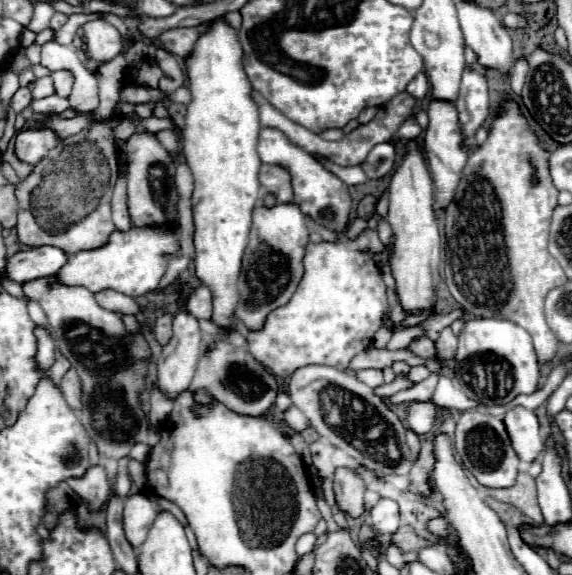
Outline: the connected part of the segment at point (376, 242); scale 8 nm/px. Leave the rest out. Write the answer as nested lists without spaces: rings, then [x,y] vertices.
[[[365,230],[357,240],[309,244],[305,254],[305,274],[297,286],[295,296],[289,300],[289,304],[269,312],[263,328],[247,332],[247,346],[255,360],[259,360],[271,374],[279,378],[285,378],[293,370],[309,364],[325,364],[349,372],[349,362],[353,356],[373,344],[373,336],[381,326],[381,316],[387,304],[381,272],[371,258],[377,250],[383,250],[383,244],[373,230]]]

